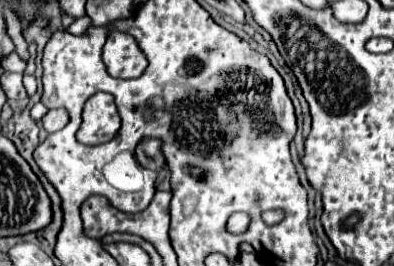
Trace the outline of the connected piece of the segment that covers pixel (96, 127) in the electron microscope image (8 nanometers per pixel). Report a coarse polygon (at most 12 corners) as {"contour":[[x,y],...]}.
{"contour":[[92,95],[76,139],[110,141],[120,129],[114,97]]}

